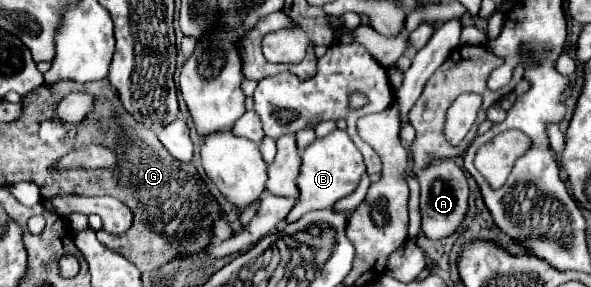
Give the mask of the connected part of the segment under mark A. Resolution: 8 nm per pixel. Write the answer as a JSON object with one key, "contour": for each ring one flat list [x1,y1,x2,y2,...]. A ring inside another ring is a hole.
{"contour":[[463,44,457,46,447,60,437,68,437,72,433,72,433,76,427,80,419,100,415,102,415,106,409,112,409,122,411,126,417,130,417,138,413,142,413,172,421,184,421,214,423,214,423,234,431,240,441,240,447,238,451,234,457,232,457,228,461,226,461,222,467,216,467,200,469,200,469,186,467,186,467,178,463,174,463,170,451,162,447,164,447,158,455,158,459,154,463,154,467,150,467,146,471,144,471,140,477,136,477,126,485,120,485,110,493,104,497,104,503,96,511,94,515,90,515,86,521,82,523,78,523,70,525,66,531,62,529,56,525,56,525,62,517,68,513,68,513,78,511,82,497,90,491,92,487,88,487,76,491,74,493,68,503,64,503,58,495,56,493,52,489,52,485,46,471,46,471,44],[465,92,475,92,483,96,483,106,479,112,479,120,475,122,475,126,471,128,471,134,465,136,465,140,459,146,451,146,443,134,443,126,445,126,445,112,447,108,455,102,455,98,459,94]]}

